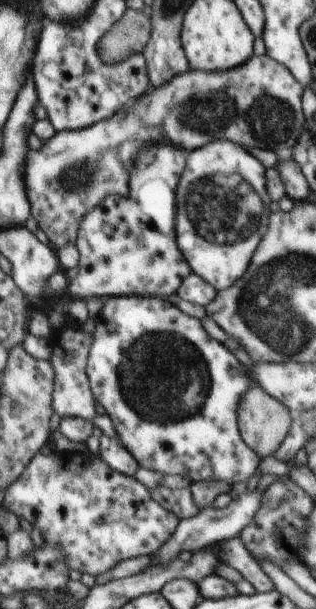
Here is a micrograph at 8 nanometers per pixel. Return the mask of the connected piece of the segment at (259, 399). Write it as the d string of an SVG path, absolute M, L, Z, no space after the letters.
M253 386L245 395L238 406L238 429L245 444L256 452L261 459L273 455L281 446L281 443L290 433L294 414L290 412L286 404L265 392L259 386Z

